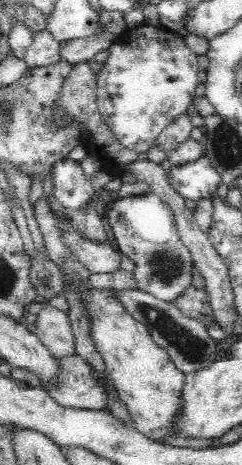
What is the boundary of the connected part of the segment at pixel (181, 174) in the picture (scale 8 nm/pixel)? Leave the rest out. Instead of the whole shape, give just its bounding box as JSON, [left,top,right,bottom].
[168,156,222,202]

